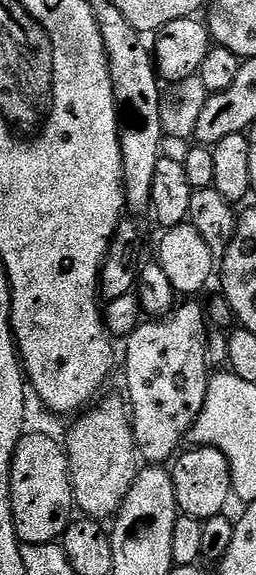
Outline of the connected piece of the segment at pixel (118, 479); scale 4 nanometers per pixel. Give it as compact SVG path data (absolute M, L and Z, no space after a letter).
M107 398L96 401L86 412L74 419L65 438L67 463L71 469L71 489L75 491L75 505L91 520L114 519L119 513L135 475L141 469L141 459L135 449L128 407L124 399Z

